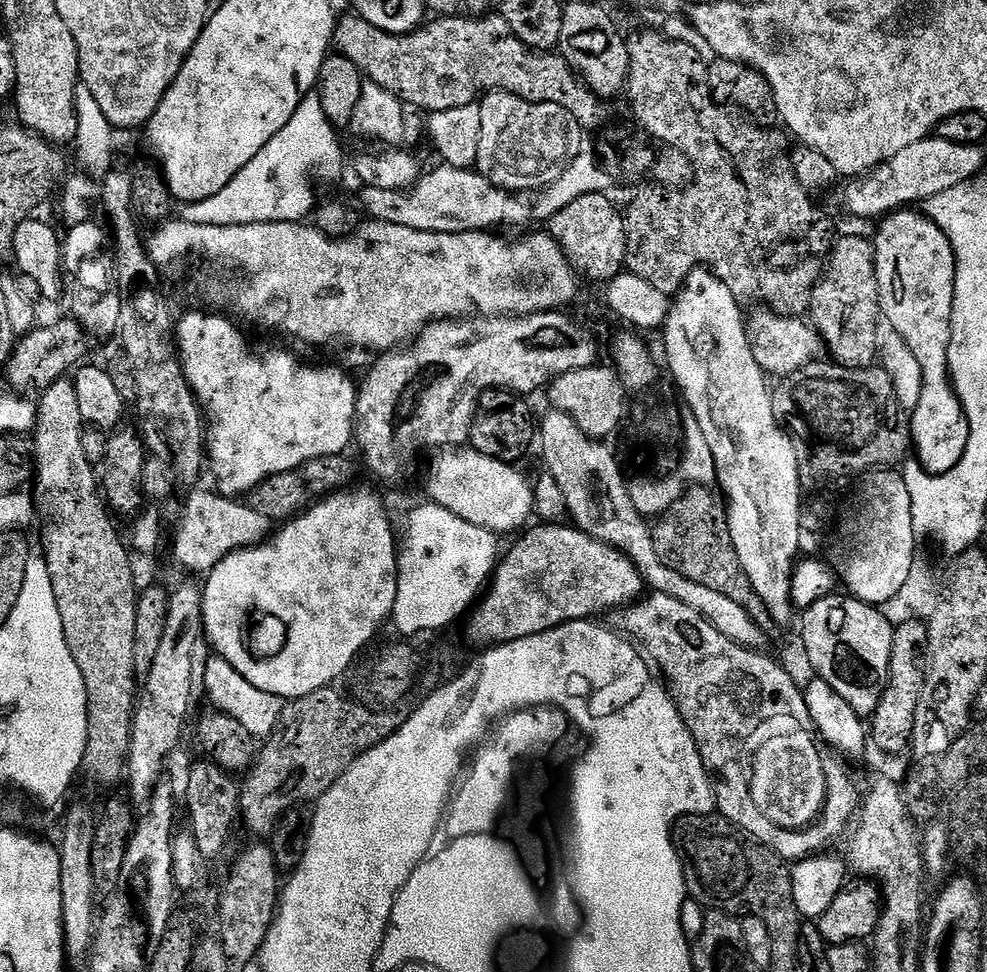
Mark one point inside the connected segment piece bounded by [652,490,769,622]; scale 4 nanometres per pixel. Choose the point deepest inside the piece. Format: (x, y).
(692, 537)

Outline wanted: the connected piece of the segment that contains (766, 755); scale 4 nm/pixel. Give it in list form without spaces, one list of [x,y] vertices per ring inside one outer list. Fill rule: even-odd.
[[[777,722],[775,726],[762,726],[754,730],[748,740],[754,806],[758,806],[758,810],[779,828],[807,829],[819,817],[828,799],[821,749],[816,748],[811,735],[813,733],[809,729],[794,722]]]

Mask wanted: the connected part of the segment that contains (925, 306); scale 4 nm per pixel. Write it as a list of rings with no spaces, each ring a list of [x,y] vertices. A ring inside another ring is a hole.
[[[897,210],[879,224],[874,247],[880,314],[885,321],[888,319],[887,327],[910,346],[918,366],[922,366],[922,398],[918,398],[918,406],[910,413],[914,456],[926,471],[941,476],[958,466],[970,434],[948,373],[956,277],[954,250],[946,234],[923,211]]]

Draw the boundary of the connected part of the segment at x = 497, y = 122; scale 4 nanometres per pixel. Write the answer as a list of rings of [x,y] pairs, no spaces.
[[[493,90],[479,101],[479,106],[482,124],[474,168],[481,176],[494,182],[494,186],[504,188],[507,192],[535,192],[537,188],[553,184],[585,147],[585,129],[581,128],[574,114],[562,110],[562,106],[557,104],[535,104],[509,92]]]

